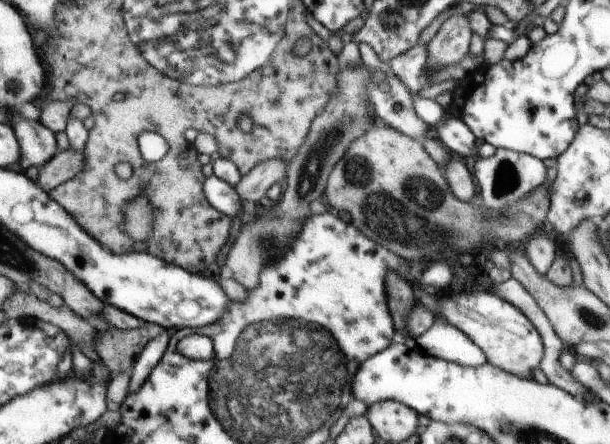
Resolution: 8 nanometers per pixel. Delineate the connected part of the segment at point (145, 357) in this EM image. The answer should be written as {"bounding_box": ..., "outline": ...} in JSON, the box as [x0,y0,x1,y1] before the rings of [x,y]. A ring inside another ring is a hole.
{"bounding_box":[128,329,170,394],"outline":[[[164,329],[157,338],[150,340],[139,353],[133,365],[133,375],[129,382],[128,394],[137,392],[143,386],[147,376],[151,374],[153,367],[161,360],[163,353],[166,352],[170,335],[167,334],[167,329]]]}

